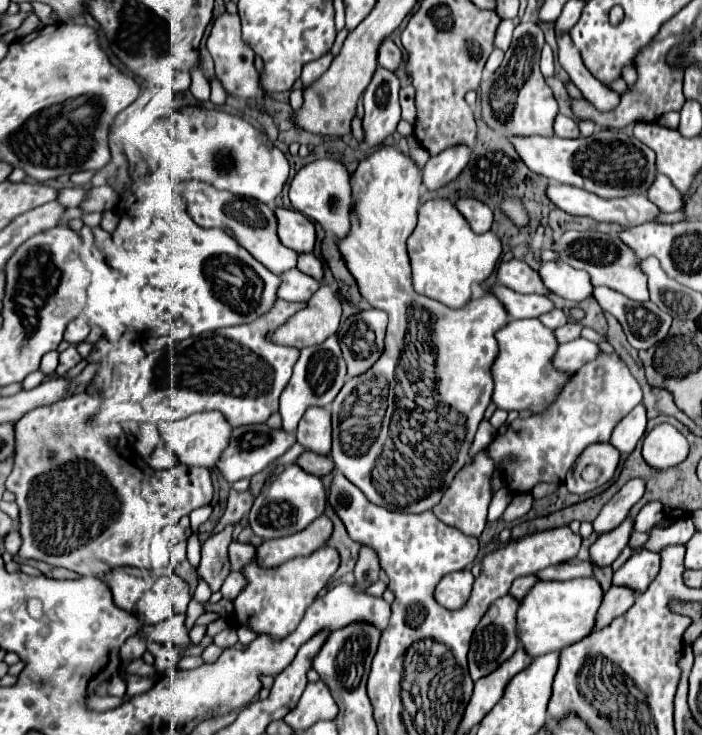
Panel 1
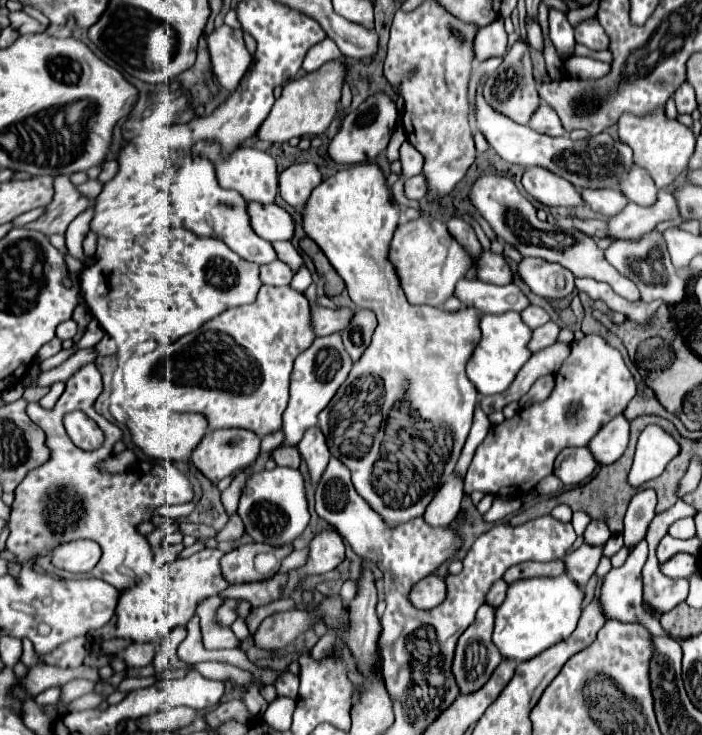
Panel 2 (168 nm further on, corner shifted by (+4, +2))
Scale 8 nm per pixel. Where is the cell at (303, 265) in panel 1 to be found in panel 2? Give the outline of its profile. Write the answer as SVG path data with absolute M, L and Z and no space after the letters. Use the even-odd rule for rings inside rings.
M273 242L273 246L275 246L275 252L277 252L277 258L281 262L285 262L291 270L297 270L303 264L301 254L297 252L297 248L291 242Z

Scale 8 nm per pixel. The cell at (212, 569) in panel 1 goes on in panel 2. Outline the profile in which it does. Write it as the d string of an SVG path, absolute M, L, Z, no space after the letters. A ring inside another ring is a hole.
M205 548L185 560L173 560L159 574L147 576L139 582L139 586L121 592L115 610L117 626L113 638L125 638L131 642L163 642L169 638L173 628L187 626L187 622L195 616L199 602L221 594L227 588L219 568L221 556L223 552Z

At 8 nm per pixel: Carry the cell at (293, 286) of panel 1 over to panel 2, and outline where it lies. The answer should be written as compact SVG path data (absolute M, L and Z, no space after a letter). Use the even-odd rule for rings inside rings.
M277 260L277 262L263 264L259 278L263 284L269 284L269 286L287 286L293 278L293 270L281 260Z

